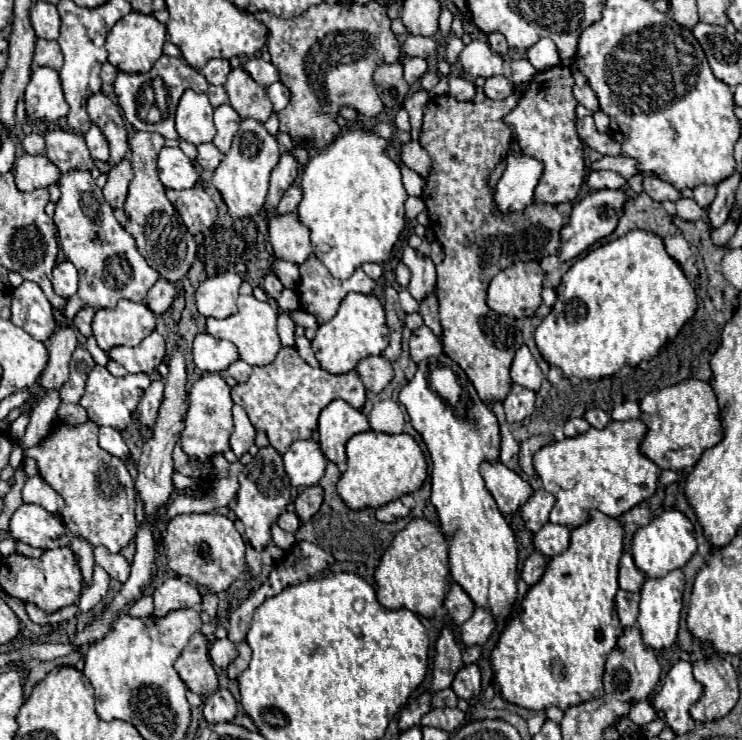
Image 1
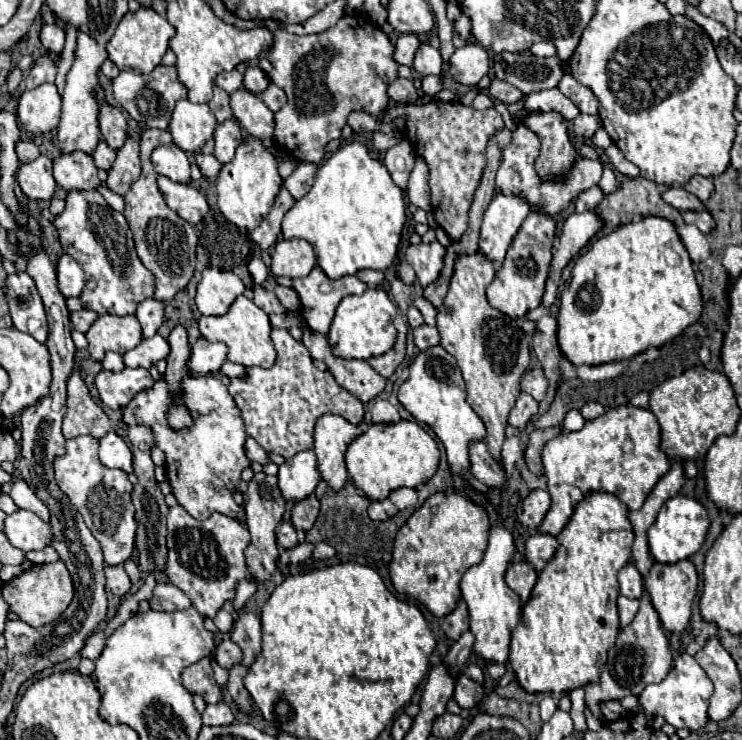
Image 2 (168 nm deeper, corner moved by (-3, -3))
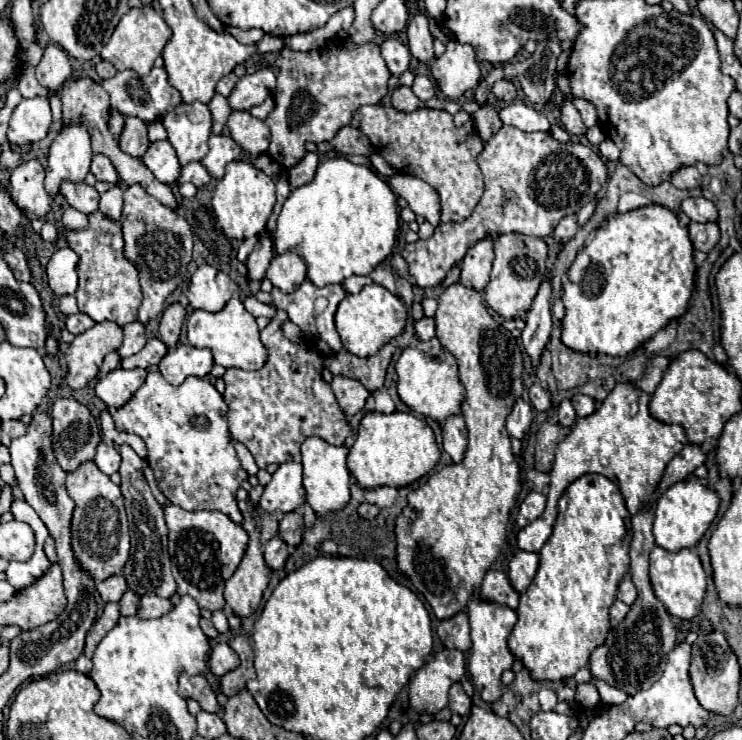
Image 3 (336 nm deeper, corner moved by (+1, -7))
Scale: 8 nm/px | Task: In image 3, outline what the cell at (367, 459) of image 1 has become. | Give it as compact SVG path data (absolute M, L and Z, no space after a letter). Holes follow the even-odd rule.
M368 413L360 421L358 437L348 453L350 475L362 489L378 487L406 487L412 481L430 473L440 461L440 449L430 425L412 413Z

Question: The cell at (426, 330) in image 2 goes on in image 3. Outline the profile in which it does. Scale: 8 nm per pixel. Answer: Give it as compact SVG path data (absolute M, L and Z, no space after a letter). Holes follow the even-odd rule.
M422 317L416 325L414 325L414 331L416 331L416 337L420 341L428 341L434 337L434 319L428 319L428 317Z

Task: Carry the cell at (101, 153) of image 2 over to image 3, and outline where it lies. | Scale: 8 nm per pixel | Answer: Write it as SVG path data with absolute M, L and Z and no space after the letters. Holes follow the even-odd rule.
M94 155L90 171L96 175L98 181L106 181L110 185L116 185L118 183L118 173L116 173L112 161L106 155Z

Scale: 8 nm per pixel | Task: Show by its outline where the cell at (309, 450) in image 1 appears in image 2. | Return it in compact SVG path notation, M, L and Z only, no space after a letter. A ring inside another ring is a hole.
M300 451L280 465L278 487L284 501L302 501L310 497L320 483L314 451Z

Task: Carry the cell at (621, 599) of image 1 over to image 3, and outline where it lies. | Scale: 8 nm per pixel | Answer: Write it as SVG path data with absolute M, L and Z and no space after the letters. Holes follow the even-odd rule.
M614 601L614 605L610 607L610 623L612 623L612 627L616 627L616 625L626 617L628 611L630 611L630 607L628 607L626 603Z

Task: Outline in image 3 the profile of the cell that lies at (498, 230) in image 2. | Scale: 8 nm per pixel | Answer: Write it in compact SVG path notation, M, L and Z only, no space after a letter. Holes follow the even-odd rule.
M486 237L480 243L472 245L466 251L466 257L462 261L460 283L464 283L466 287L472 287L476 291L484 291L484 287L490 279L492 259L494 259L494 237Z

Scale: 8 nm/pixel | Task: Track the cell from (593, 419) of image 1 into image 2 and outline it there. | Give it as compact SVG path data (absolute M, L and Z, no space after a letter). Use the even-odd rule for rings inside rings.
M592 401L592 403L586 403L580 411L582 411L582 417L584 417L584 419L596 419L596 417L600 417L606 409L604 409L600 403L594 403L594 401Z

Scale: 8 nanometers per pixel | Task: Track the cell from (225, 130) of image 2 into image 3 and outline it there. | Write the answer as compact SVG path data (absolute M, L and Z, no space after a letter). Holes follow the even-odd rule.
M212 135L210 137L210 151L208 155L202 159L202 165L208 169L208 173L214 179L220 179L224 175L224 167L230 161L240 159L242 151L238 147L230 149L230 135Z

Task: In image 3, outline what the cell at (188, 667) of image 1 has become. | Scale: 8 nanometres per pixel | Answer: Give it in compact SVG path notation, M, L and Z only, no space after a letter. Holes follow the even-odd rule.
M182 673L180 675L180 687L178 687L178 693L188 699L196 699L200 703L200 707L208 713L218 713L220 711L220 705L216 701L216 695L210 687L210 683L206 681L204 675L188 675L188 673Z

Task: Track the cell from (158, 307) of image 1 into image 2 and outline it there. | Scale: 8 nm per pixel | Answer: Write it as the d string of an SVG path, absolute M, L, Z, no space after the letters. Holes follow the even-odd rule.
M146 299L144 303L140 303L136 317L142 325L142 337L148 339L152 335L156 335L162 317L164 317L164 303L156 303L156 299Z

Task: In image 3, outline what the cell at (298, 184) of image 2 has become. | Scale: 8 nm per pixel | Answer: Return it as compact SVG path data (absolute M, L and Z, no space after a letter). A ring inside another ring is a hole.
M306 153L306 157L288 169L288 183L292 189L296 187L302 187L304 183L310 183L312 181L312 175L316 173L316 167L318 167L318 155L316 153Z

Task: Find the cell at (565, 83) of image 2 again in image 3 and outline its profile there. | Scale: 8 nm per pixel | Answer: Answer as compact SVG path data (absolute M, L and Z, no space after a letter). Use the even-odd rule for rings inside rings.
M574 97L574 99L572 99L572 103L574 103L574 107L580 111L582 121L584 121L584 125L586 125L586 127L594 127L594 125L598 125L596 107L594 107L592 103L588 103L586 99L578 99L578 97Z

